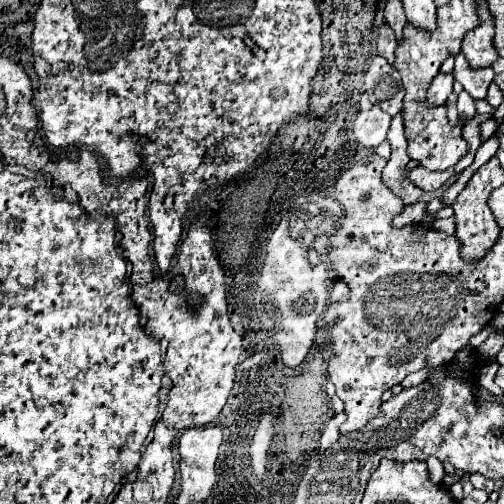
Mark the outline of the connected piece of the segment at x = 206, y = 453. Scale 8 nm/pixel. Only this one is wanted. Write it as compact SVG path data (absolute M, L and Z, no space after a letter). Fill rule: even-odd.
M190 428L178 442L180 452L180 494L192 496L192 500L204 500L216 478L216 456L222 442L222 430L212 428Z

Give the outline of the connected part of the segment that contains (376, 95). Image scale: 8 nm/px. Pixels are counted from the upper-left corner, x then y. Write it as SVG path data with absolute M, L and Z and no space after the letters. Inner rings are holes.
M374 56L366 72L366 92L370 102L378 104L386 114L396 116L402 110L404 86L400 74L380 56Z

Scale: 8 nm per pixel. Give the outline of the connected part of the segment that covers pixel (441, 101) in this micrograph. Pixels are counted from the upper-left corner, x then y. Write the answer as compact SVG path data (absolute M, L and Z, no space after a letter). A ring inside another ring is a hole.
M440 72L432 80L432 84L430 84L428 92L426 92L428 104L430 106L444 106L446 104L446 98L450 96L450 92L452 92L452 74L442 74Z

